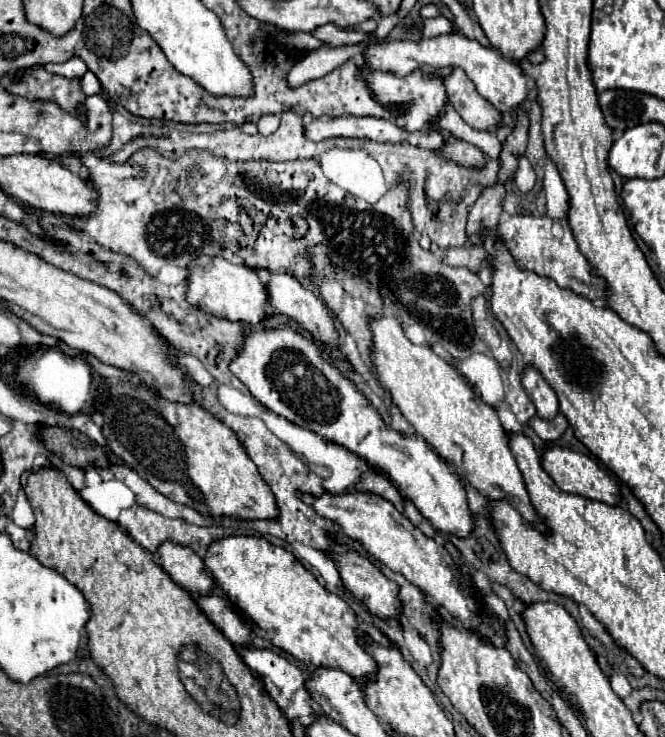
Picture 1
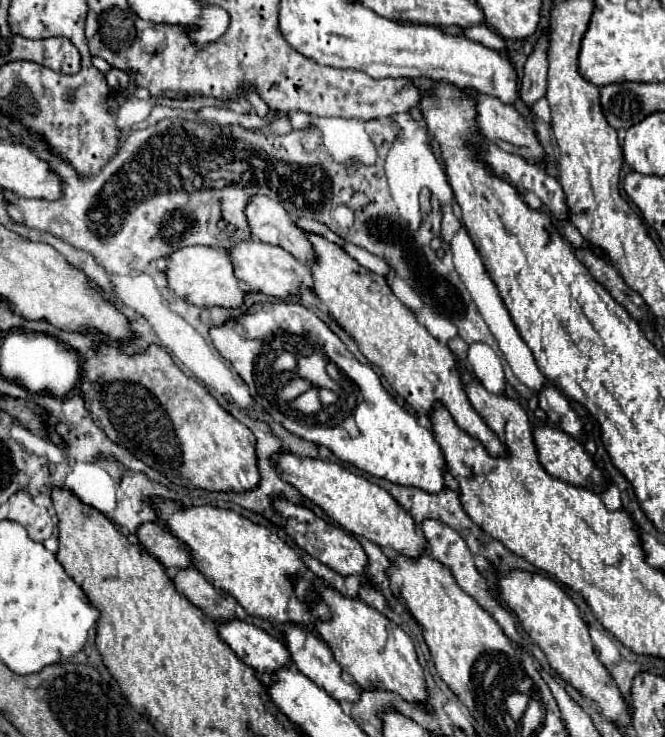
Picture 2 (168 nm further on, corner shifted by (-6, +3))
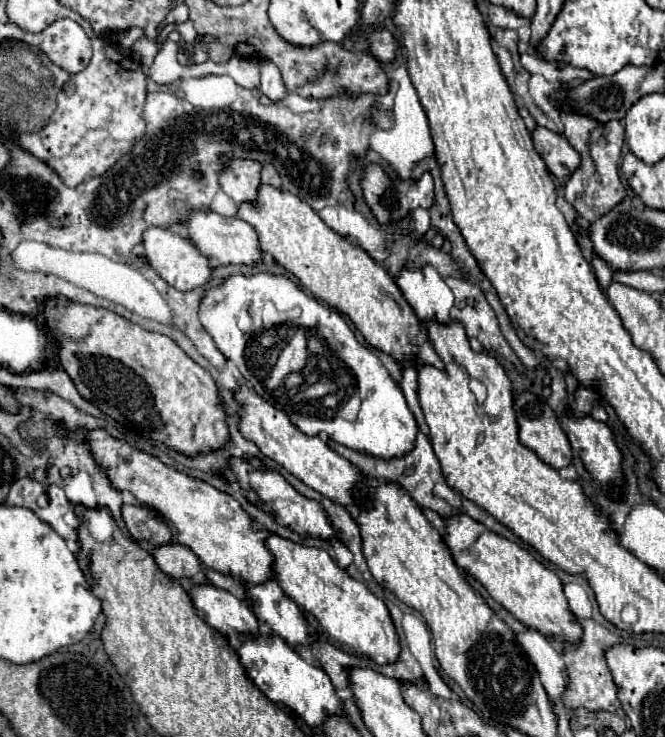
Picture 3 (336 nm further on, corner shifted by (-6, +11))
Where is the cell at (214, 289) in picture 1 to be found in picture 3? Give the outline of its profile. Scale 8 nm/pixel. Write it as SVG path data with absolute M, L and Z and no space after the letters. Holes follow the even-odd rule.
M150 227L144 233L142 245L146 247L146 259L148 259L148 263L158 271L158 275L168 285L172 285L178 291L192 291L196 287L206 285L212 279L212 265L210 265L208 257L202 255L198 251L198 247L190 239L186 239L186 237L180 237L180 235L172 233L172 231L168 231L168 229Z

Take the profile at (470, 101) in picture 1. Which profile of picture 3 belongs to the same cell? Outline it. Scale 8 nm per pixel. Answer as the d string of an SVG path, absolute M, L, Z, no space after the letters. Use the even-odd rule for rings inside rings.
M536 125L536 129L530 135L534 141L536 153L542 157L542 161L546 163L548 171L554 177L558 179L568 177L580 165L580 157L576 149L562 135L552 133L540 125Z

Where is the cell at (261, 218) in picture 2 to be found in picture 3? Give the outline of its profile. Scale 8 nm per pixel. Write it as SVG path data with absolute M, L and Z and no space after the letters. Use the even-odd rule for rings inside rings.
M232 161L230 167L220 177L222 191L240 207L242 203L256 203L258 201L258 185L262 167L254 161Z

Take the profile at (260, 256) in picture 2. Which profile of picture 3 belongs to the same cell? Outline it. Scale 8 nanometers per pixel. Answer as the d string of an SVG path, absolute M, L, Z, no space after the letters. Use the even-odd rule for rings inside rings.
M214 211L210 213L192 213L186 227L190 229L190 239L198 245L200 253L206 255L212 265L246 265L246 267L256 267L262 263L262 249L258 241L256 229L238 219L238 217L222 217Z

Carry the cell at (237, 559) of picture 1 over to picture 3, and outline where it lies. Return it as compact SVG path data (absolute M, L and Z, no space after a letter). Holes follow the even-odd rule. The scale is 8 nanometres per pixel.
M102 429L90 433L78 431L74 437L86 437L96 461L108 471L114 489L130 491L140 505L158 511L168 523L172 539L192 549L202 565L224 575L236 575L246 585L260 585L274 579L274 555L266 549L270 531L254 529L252 517L232 495L174 471L154 455L134 449L132 445L110 437Z

